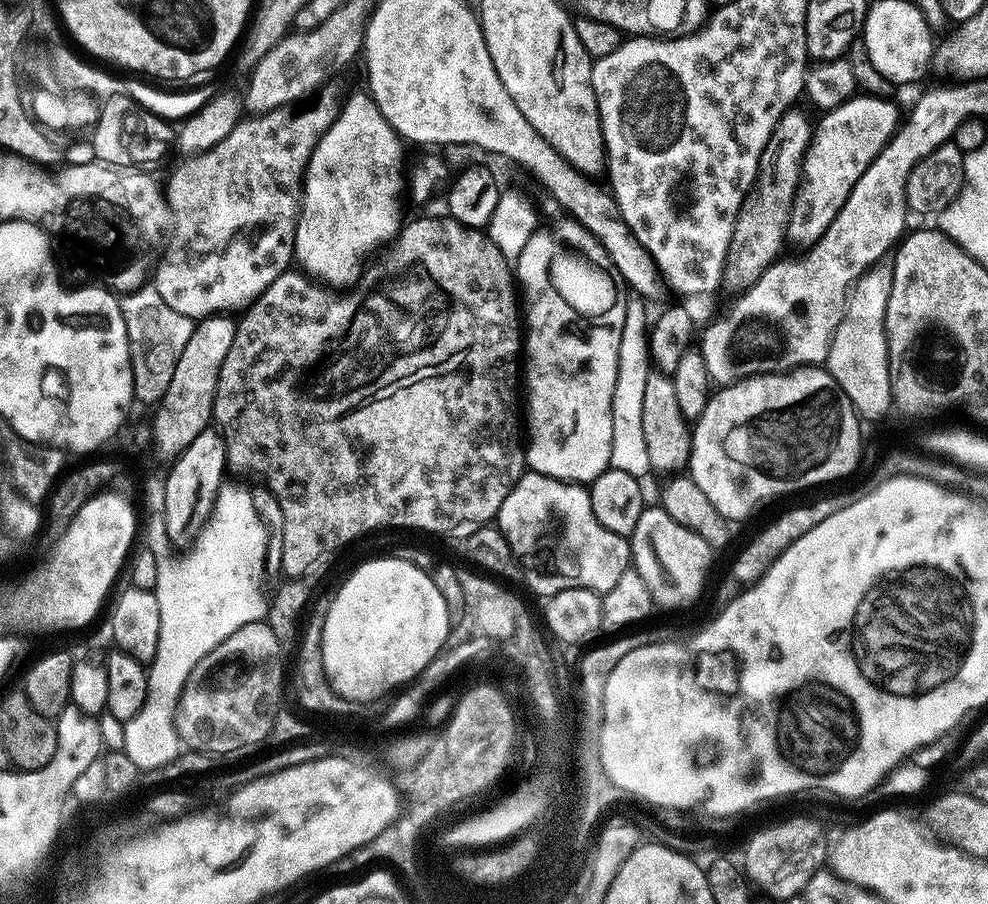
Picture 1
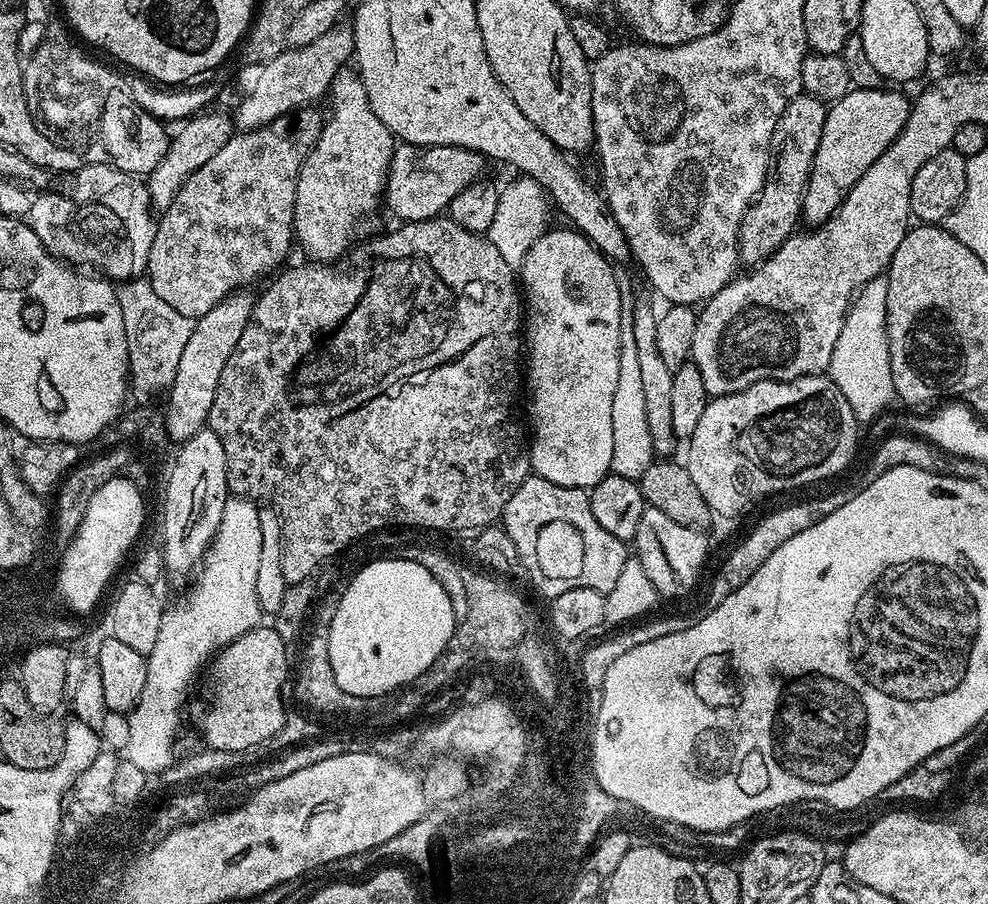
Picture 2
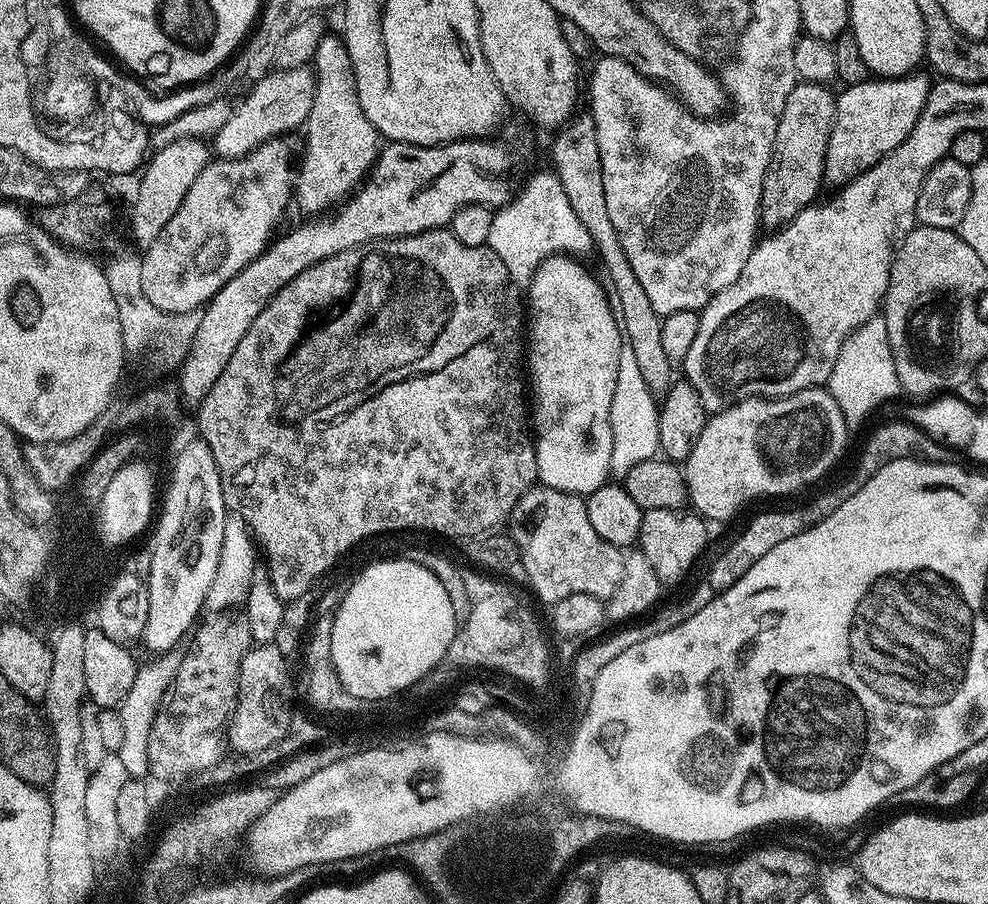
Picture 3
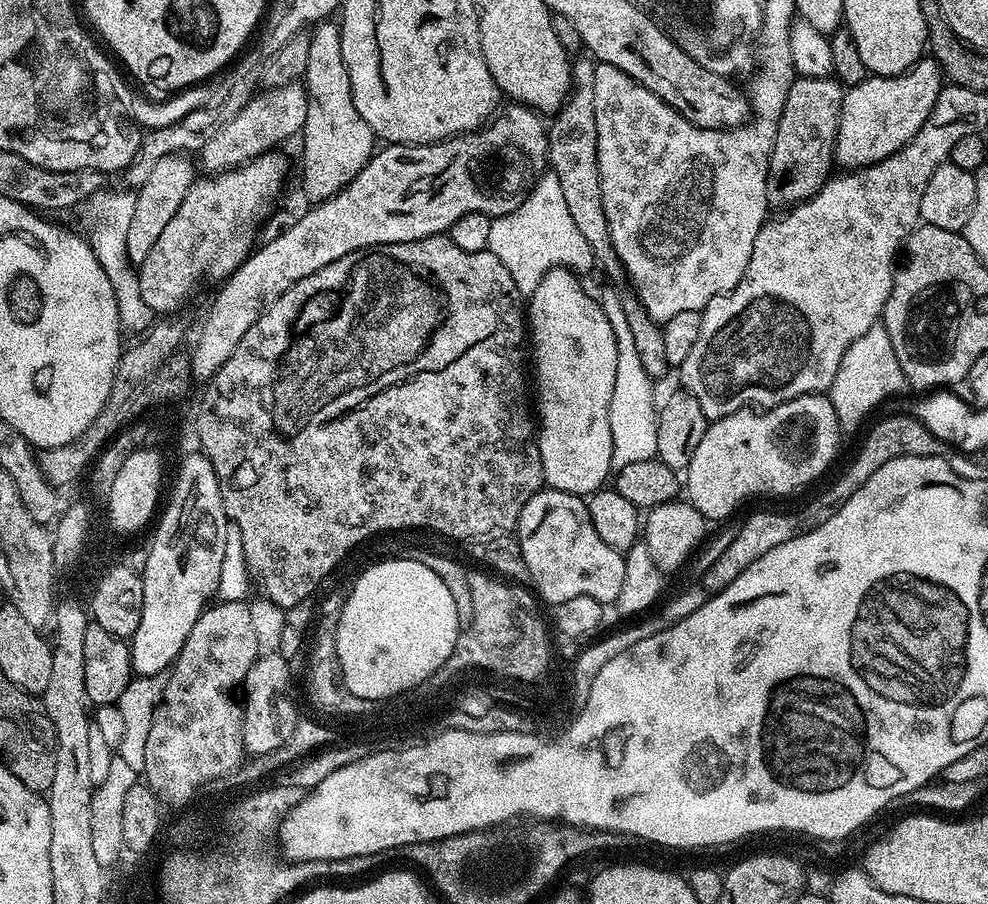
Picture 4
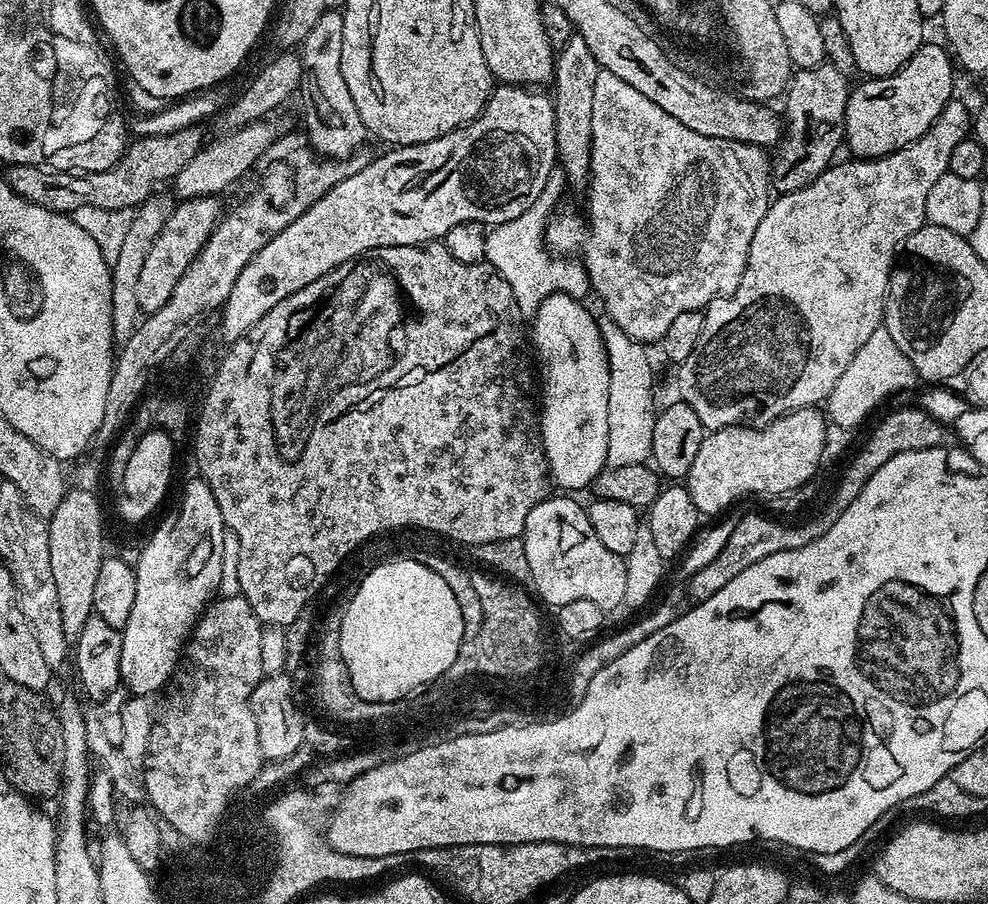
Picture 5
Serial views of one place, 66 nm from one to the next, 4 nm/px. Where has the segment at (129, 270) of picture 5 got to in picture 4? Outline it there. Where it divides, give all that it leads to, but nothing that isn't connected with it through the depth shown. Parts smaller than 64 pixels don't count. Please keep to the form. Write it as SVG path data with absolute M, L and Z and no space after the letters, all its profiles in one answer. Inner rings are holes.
M173 154L163 157L147 169L148 177L140 189L135 189L134 218L130 218L130 231L126 233L126 254L129 265L139 266L150 254L154 242L158 242L162 230L166 230L170 218L178 214L178 206L182 206L182 198L186 198L186 190L190 190L193 180L197 177L197 169L184 154Z

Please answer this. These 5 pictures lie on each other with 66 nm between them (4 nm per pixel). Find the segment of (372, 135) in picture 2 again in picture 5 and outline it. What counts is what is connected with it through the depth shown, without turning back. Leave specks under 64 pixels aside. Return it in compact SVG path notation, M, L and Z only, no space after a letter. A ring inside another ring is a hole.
M337 10L322 14L318 22L314 22L314 30L306 34L298 55L304 62L306 83L302 88L302 96L308 99L304 108L304 124L308 143L315 152L333 160L344 160L361 147L366 137L366 129L358 114L358 106L354 106L354 98L350 98L350 89L346 86L346 78L342 78L342 26L346 23L343 11Z

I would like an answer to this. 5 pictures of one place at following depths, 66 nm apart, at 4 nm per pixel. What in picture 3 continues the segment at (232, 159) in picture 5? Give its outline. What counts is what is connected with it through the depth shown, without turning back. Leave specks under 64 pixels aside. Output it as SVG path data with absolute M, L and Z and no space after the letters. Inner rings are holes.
M303 66L301 68L281 68L279 70L269 71L267 76L264 76L260 80L255 81L251 85L252 89L248 92L248 97L245 98L241 104L237 103L235 107L233 107L232 113L230 114L230 120L226 122L224 126L220 130L216 132L214 135L214 141L216 141L216 148L214 144L214 152L217 157L220 158L235 158L237 156L244 156L245 153L259 146L262 142L266 142L267 140L274 140L280 137L283 137L285 134L283 132L292 132L296 127L303 125L305 121L307 121L308 115L310 114L310 106L314 102L314 90L316 89L316 73L313 71L311 67Z

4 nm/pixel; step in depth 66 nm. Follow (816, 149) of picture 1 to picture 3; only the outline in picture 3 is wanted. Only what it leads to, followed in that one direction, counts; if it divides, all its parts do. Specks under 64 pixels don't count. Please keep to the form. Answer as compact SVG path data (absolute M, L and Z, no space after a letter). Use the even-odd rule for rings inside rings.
M909 74L899 78L869 78L861 84L850 84L843 89L844 93L836 96L836 116L832 120L830 142L826 146L824 159L825 185L833 184L839 190L852 180L857 180L866 170L870 170L890 150L894 150L903 142L910 130L914 130L914 122L918 122L918 114L922 114L922 106L928 97L930 80L921 74Z

